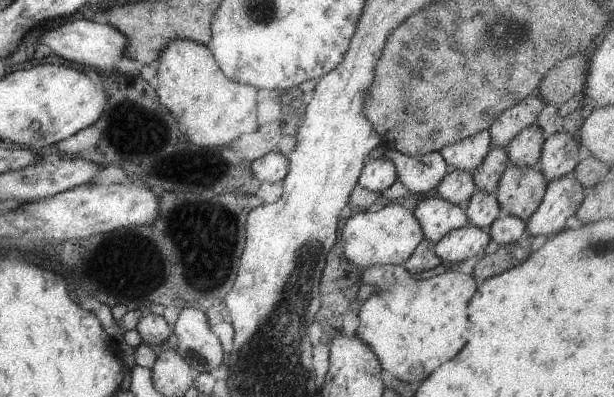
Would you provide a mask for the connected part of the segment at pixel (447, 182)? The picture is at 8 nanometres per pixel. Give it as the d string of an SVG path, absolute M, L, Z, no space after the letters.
M449 169L436 185L435 191L437 197L457 205L461 201L467 201L476 189L469 173Z

